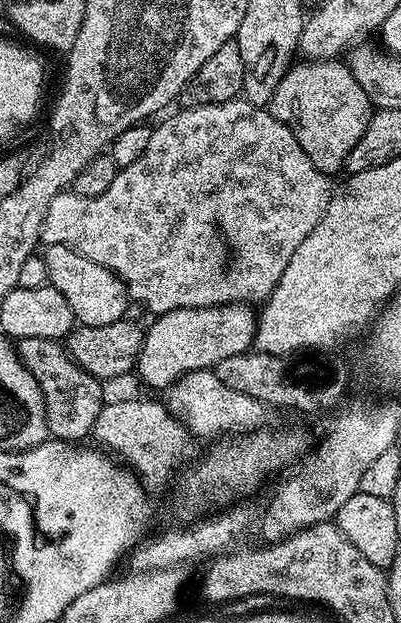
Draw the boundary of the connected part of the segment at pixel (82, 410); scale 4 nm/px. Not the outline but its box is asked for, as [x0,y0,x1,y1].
[16,338,106,442]

